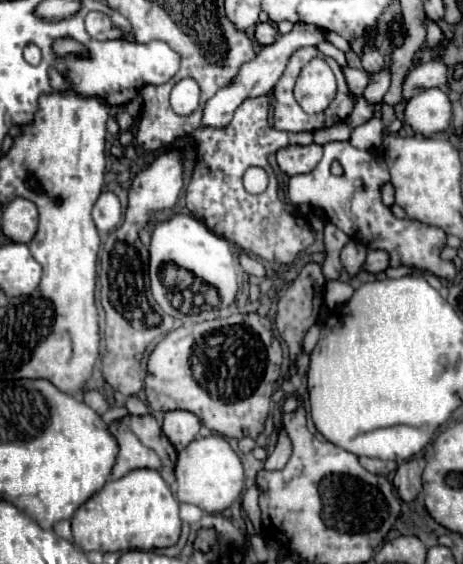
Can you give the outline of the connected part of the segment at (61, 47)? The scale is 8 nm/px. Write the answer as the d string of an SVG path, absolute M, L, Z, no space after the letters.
M57 38L53 42L53 52L55 52L57 58L63 58L67 54L77 54L81 58L87 58L89 56L89 50L81 42L77 42L73 38Z

